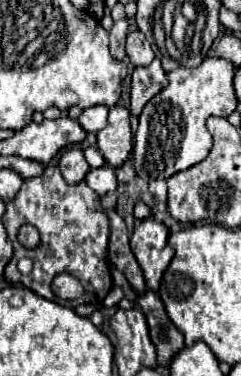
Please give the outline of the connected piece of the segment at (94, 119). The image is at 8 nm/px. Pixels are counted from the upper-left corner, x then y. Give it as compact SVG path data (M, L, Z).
M93 106L93 108L87 108L83 110L83 114L79 116L79 124L85 132L91 132L91 134L97 134L101 128L105 128L107 124L107 106Z

